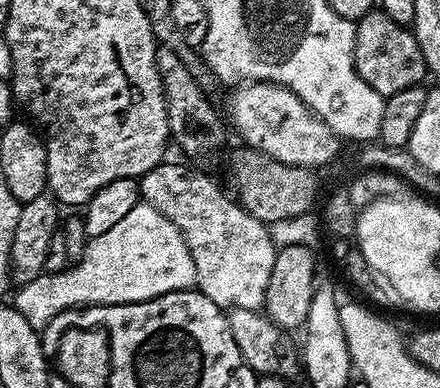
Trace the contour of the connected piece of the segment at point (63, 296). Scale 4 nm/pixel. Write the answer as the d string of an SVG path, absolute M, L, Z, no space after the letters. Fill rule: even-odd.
M143 201L137 203L134 209L130 209L130 213L126 213L126 217L118 221L118 225L102 233L102 237L89 239L84 246L83 257L75 260L71 266L69 271L60 271L57 275L43 273L26 286L23 292L25 295L21 297L20 303L18 302L18 309L37 333L43 332L44 327L50 325L54 317L58 317L58 313L68 311L72 307L150 301L154 297L171 291L195 288L198 283L198 272L192 260L192 254L176 226L165 215L158 213L158 209L154 209Z

